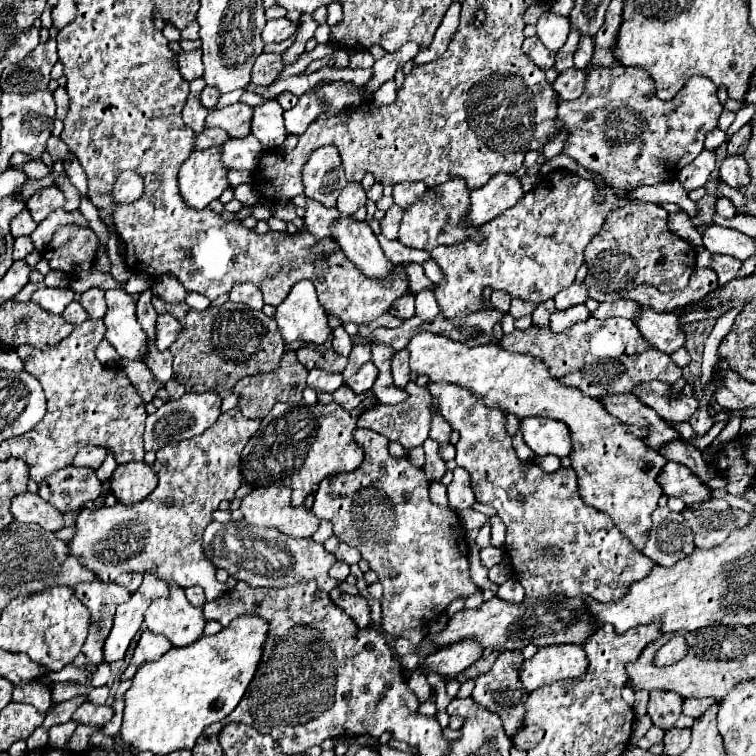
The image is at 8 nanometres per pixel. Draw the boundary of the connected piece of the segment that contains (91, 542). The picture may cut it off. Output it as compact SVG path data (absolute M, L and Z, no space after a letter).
M238 407L222 413L217 421L204 432L204 435L170 443L156 451L156 461L152 469L158 475L158 487L144 499L132 505L116 503L114 507L98 507L98 509L80 509L74 525L78 529L76 537L70 541L72 555L78 555L90 571L96 571L104 583L112 583L116 575L124 571L148 571L156 567L156 573L174 581L180 587L200 585L206 593L206 601L214 601L226 591L224 583L218 583L214 577L216 567L204 557L202 549L202 531L212 521L212 511L218 509L222 499L234 499L236 489L240 487L240 453L246 441L258 431L258 419L246 419Z

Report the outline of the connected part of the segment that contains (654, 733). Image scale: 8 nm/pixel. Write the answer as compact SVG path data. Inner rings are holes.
M650 727L648 731L646 731L646 735L636 743L640 749L650 749L652 745L656 745L656 743L660 743L662 741L662 737L664 737L664 731L660 731L658 727Z

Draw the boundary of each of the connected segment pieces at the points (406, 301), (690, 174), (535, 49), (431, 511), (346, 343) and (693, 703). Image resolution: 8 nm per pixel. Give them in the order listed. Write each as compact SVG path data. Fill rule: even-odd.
M410 292L406 294L407 295L403 295L401 299L396 299L396 303L390 307L390 313L394 313L394 317L400 317L405 320L415 314L415 295ZM398 309L401 311L398 311Z
M704 149L688 167L684 167L684 171L680 171L678 181L682 183L682 187L686 191L704 187L710 173L714 171L714 163L716 163L716 151L714 149Z
M528 37L524 39L524 45L522 45L522 51L540 67L540 69L550 69L554 65L554 53L548 51L538 37Z
M356 429L354 441L364 449L362 465L348 475L330 475L318 485L314 495L314 515L318 519L328 519L334 525L334 535L344 543L360 549L362 559L370 563L370 569L378 573L384 587L382 595L382 629L398 637L406 629L422 629L430 619L444 613L446 607L460 597L470 597L478 587L470 579L468 545L464 527L456 511L434 505L428 499L428 479L420 467L410 465L406 457L398 459L388 453L388 439L370 429Z
M338 325L334 329L334 339L332 339L332 349L344 357L348 357L352 351L352 341L350 335L346 333L346 329L342 325Z
M690 697L690 699L684 701L684 715L690 715L690 717L696 719L696 717L700 717L712 703L714 703L712 697L706 697L706 699L694 699L694 697Z

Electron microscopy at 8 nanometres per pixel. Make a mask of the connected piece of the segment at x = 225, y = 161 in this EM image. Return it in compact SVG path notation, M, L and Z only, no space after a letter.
M254 135L244 139L228 139L220 145L220 163L228 169L254 169L262 151L264 149Z

